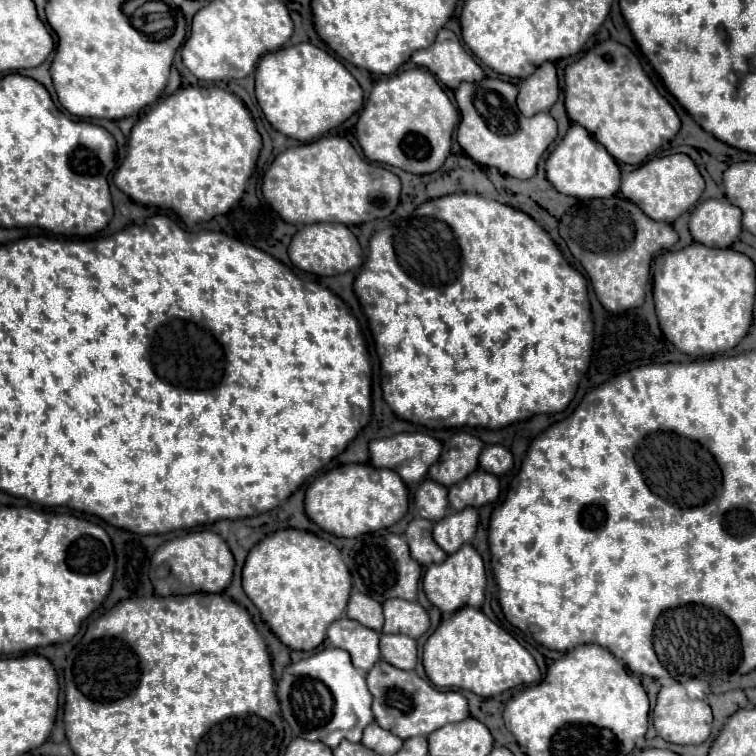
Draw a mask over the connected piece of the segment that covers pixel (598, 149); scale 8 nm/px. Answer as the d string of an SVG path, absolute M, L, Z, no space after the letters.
M575 123L569 127L567 135L557 145L557 149L549 155L545 171L547 171L547 179L559 193L579 197L579 199L611 197L621 187L621 171L619 171L615 159L607 153L607 149L603 149L603 145L599 145L587 133L587 129L583 129L581 125L575 125Z

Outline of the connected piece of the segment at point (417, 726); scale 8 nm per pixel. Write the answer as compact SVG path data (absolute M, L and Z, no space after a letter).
M377 661L373 665L373 669L367 673L367 687L373 695L375 721L401 739L409 739L415 735L427 737L447 723L457 723L469 717L467 699L459 691L439 691L423 681L415 671L397 669L387 661Z

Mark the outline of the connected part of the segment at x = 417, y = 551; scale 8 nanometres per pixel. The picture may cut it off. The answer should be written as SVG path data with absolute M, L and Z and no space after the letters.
M417 517L407 525L407 531L405 531L405 539L409 543L411 557L415 557L415 561L419 561L421 565L443 563L447 557L447 553L443 553L443 549L435 545L431 537L431 529L433 529L431 521L423 521L421 517Z

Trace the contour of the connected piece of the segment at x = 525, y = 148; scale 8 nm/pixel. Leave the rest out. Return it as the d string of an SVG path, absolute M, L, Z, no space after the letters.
M485 77L479 83L463 83L455 91L455 99L461 113L457 141L475 163L497 167L517 179L531 179L537 173L541 155L557 137L557 123L549 113L523 117L517 107L517 87L503 79Z

